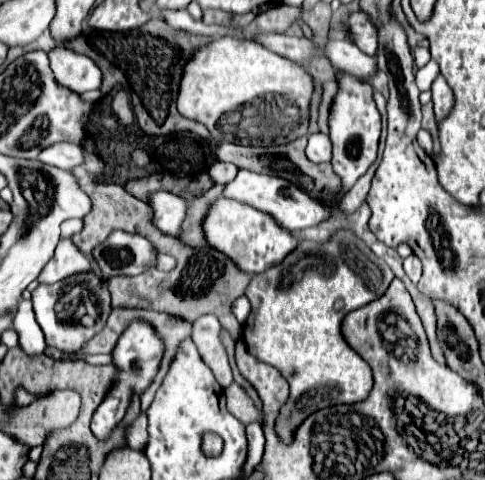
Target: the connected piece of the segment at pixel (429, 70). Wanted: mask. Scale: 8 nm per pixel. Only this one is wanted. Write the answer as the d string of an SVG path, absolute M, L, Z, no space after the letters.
M431 59L424 67L416 72L416 85L420 91L428 91L432 87L432 81L436 79L436 75L440 73L440 69L436 61Z

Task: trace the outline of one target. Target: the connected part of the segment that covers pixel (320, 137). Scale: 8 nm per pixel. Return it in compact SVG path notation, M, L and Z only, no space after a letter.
M314 133L308 137L308 147L306 147L306 157L314 163L324 163L330 161L332 155L332 143L330 137L324 133Z

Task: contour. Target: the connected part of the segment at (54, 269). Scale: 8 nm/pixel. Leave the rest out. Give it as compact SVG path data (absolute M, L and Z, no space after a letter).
M60 239L54 257L46 263L42 273L38 275L38 281L40 283L56 283L68 275L88 271L88 269L90 269L88 259L84 257L84 253L80 253L76 249L72 239Z

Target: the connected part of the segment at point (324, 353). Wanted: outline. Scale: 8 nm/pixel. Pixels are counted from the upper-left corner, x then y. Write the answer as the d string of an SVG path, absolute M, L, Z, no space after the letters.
M340 229L326 243L300 241L298 249L294 249L294 253L288 253L280 265L274 265L274 269L268 269L266 273L254 275L248 283L246 297L252 303L252 311L244 325L246 347L258 361L276 367L290 383L290 397L286 399L286 405L280 409L274 427L284 445L288 445L294 439L298 425L312 413L324 407L332 407L336 403L358 403L368 397L374 385L372 371L368 363L358 353L354 353L350 345L344 341L340 333L340 323L346 313L380 299L390 287L392 279L392 269L380 257L376 257L364 245L364 241L354 237L354 233L346 233L346 229Z

